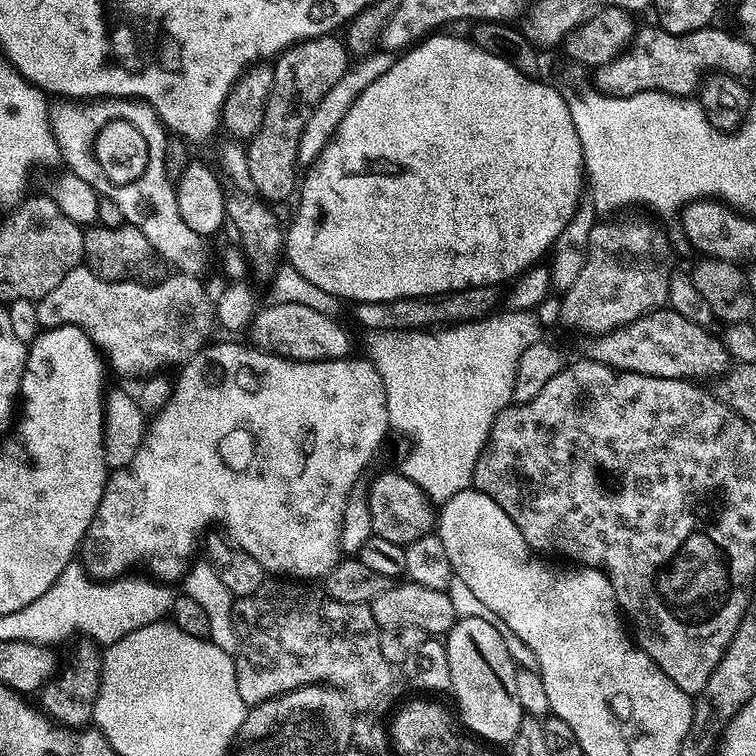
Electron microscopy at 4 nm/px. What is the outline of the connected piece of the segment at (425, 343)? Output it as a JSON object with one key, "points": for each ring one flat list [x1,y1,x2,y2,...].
{"points":[[503,310,498,316,489,314,478,320,469,320,466,324,453,324,451,326,441,327,439,330,409,330,407,332,398,332,395,334,376,334,371,337,372,345,369,346,367,355,370,357,372,365,378,370,382,378,382,386,386,386,386,410,388,411,388,427,393,433,401,432,412,445,408,448,408,453,404,456,404,461,398,464,399,471,403,472,410,482,414,482,424,493,433,505,443,506,454,494,458,494,472,488,472,475,474,466,482,454,484,444,488,441,490,430,498,418,498,414,503,408,507,408,513,403,512,391,514,390,514,374,518,370,518,358,522,358,522,353,529,346,534,346,542,338,540,332,540,320,536,317,535,311,514,312]]}

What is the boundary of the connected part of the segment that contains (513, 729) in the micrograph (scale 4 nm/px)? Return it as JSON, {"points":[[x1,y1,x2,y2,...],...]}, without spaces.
{"points":[[482,618,457,619,453,628,446,633,446,654,450,658,450,678,452,679,450,692,451,695,456,695,456,700,460,703,458,716,463,727,477,732,484,740,493,740,496,744,507,745,518,734,520,723,526,715,522,706,519,705,515,685,518,669,510,650,506,650,506,645,502,642,498,630,494,630,494,626,490,626,490,622]]}

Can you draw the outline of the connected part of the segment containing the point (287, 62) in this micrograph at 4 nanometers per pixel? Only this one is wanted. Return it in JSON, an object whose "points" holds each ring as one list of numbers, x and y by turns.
{"points":[[336,34,315,36,292,45,275,57,274,82,266,102,266,114,258,134,254,134,254,138,246,144,252,188,255,195,265,201,284,200,291,192,293,195,297,191,296,159,302,130,306,122,310,122,314,106,322,102,322,94,326,94,326,90,330,90,330,86,334,86,334,82,338,82,350,66,350,53,345,41,338,37]]}

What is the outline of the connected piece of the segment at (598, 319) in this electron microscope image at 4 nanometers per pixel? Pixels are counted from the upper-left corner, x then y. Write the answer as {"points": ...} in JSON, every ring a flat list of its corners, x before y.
{"points":[[598,222,590,230,590,246,586,266,582,274,563,293,564,301,560,304,560,320,568,328,581,332,587,338,599,338,615,331,616,328,634,322,640,316,646,316,668,303,668,244,646,224,604,224]]}

